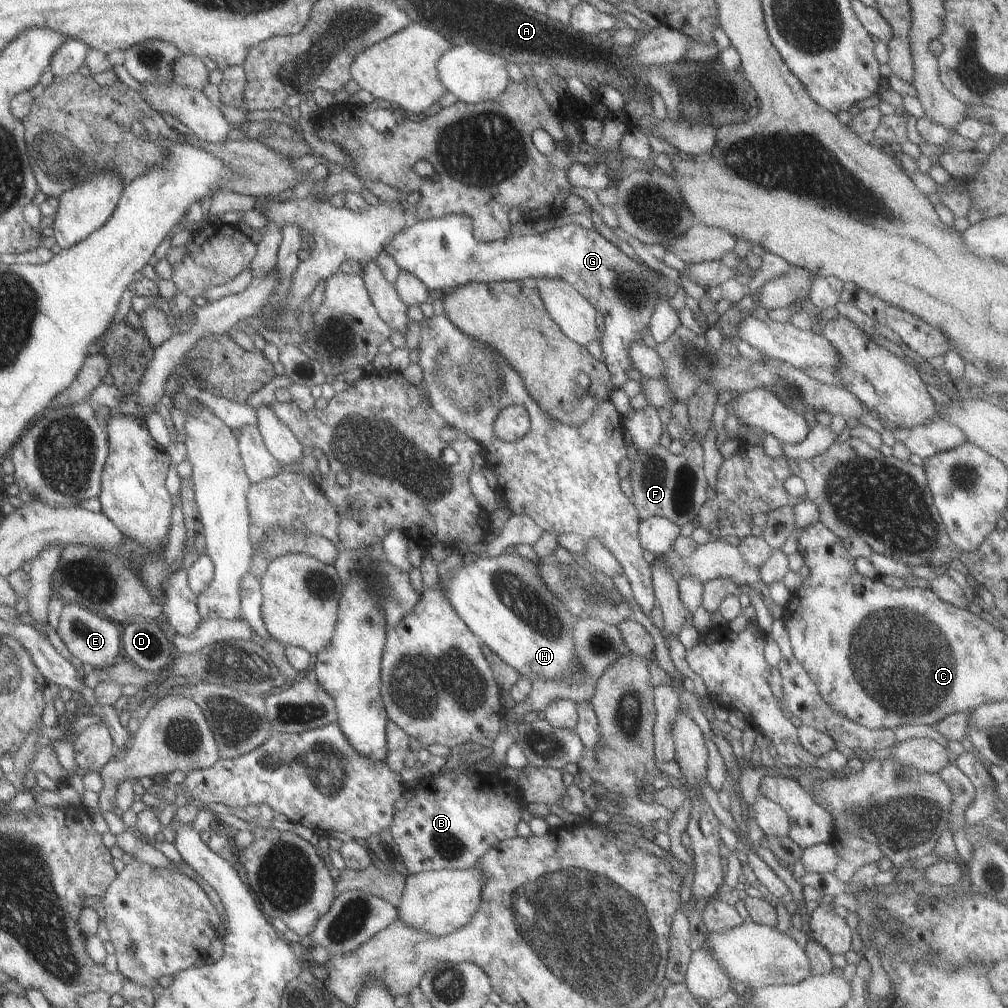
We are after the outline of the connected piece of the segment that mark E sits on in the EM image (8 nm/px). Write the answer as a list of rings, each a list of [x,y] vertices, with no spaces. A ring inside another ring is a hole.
[[[65,602],[59,614],[56,628],[57,636],[70,656],[75,656],[81,664],[89,664],[94,669],[111,666],[117,654],[121,653],[120,626],[113,621],[101,618],[93,611],[83,608],[79,603]]]

